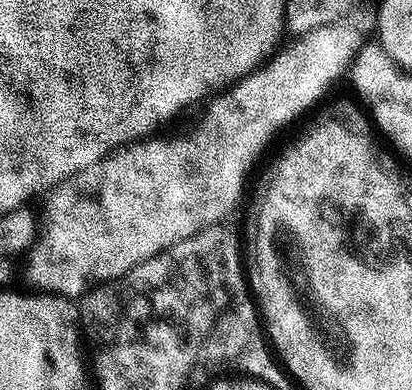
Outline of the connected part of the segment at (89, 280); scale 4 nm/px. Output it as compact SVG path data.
M341 19L330 22L326 26L316 27L315 30L295 36L293 38L294 42L291 45L283 44L269 60L259 65L254 72L249 73L247 77L242 78L242 80L236 82L230 88L224 89L221 93L217 94L205 106L206 114L198 129L194 129L190 133L174 135L178 137L155 136L153 139L143 139L123 145L121 149L114 150L113 153L108 154L104 159L92 163L92 167L84 167L84 171L76 171L76 175L72 175L54 186L49 193L45 194L44 202L46 201L46 206L42 209L42 217L40 213L40 224L37 226L35 239L24 254L24 260L26 260L26 281L31 285L27 286L31 290L41 291L46 295L78 299L87 291L93 289L95 285L101 285L104 281L115 281L116 278L122 277L128 271L132 271L132 267L136 267L148 259L160 255L160 251L170 249L176 243L180 243L184 239L196 235L201 229L207 229L210 225L225 222L225 217L237 207L238 200L242 197L242 188L246 185L246 176L249 175L250 168L254 165L254 160L269 147L270 140L285 125L292 124L301 113L308 112L333 87L334 81L340 80L341 77L343 80L344 74L349 70L351 61L362 50L362 46L367 44L368 37L366 37L365 23L350 20Z

